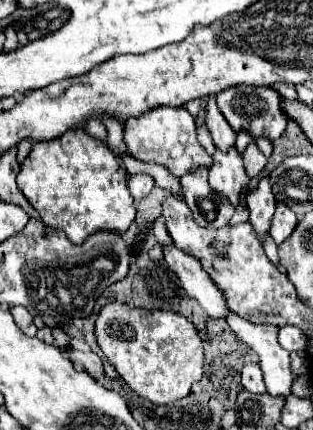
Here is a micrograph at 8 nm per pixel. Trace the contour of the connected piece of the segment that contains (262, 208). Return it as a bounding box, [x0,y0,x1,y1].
[245,178,277,244]

